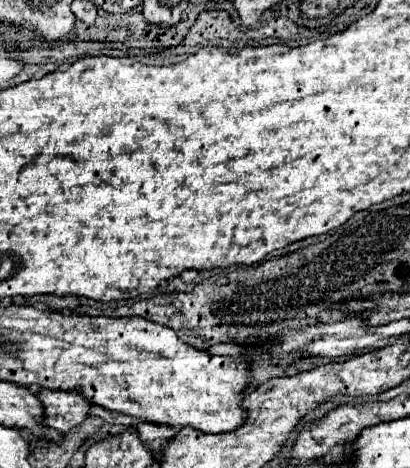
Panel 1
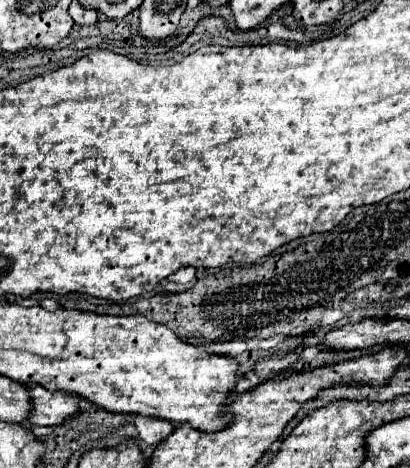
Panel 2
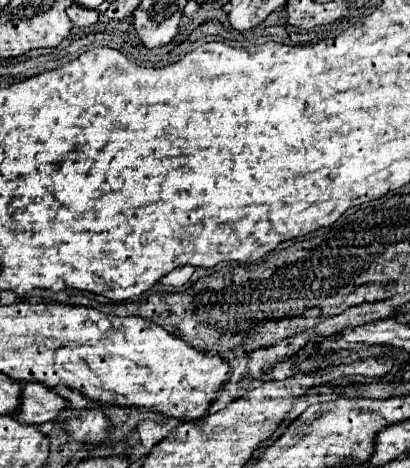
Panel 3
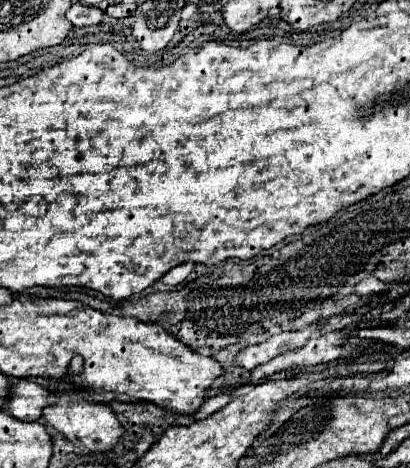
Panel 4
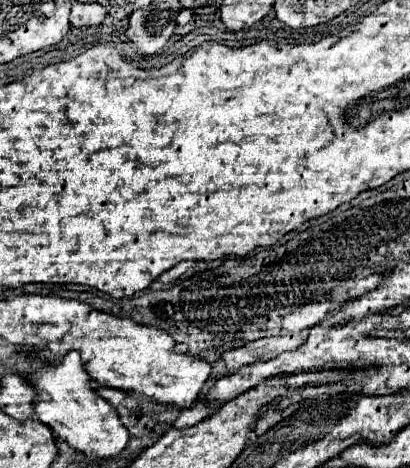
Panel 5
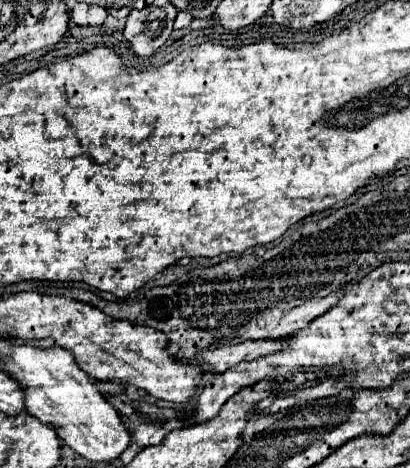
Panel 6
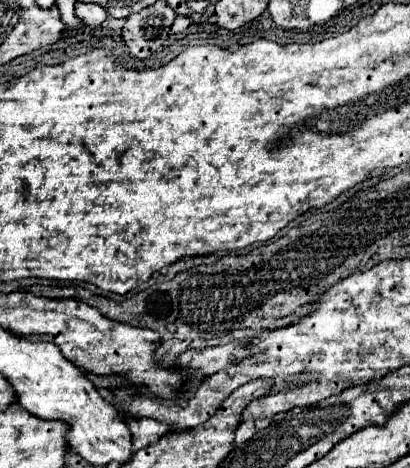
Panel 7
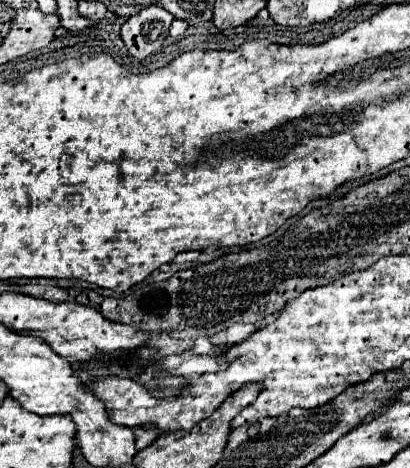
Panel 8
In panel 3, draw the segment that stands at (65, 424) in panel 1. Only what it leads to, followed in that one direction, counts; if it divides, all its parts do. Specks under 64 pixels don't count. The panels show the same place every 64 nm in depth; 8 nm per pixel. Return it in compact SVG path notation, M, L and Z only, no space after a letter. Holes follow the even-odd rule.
M30 382L22 386L22 404L14 418L20 424L38 426L44 422L54 422L64 408L68 408L68 400L64 400L44 384Z

